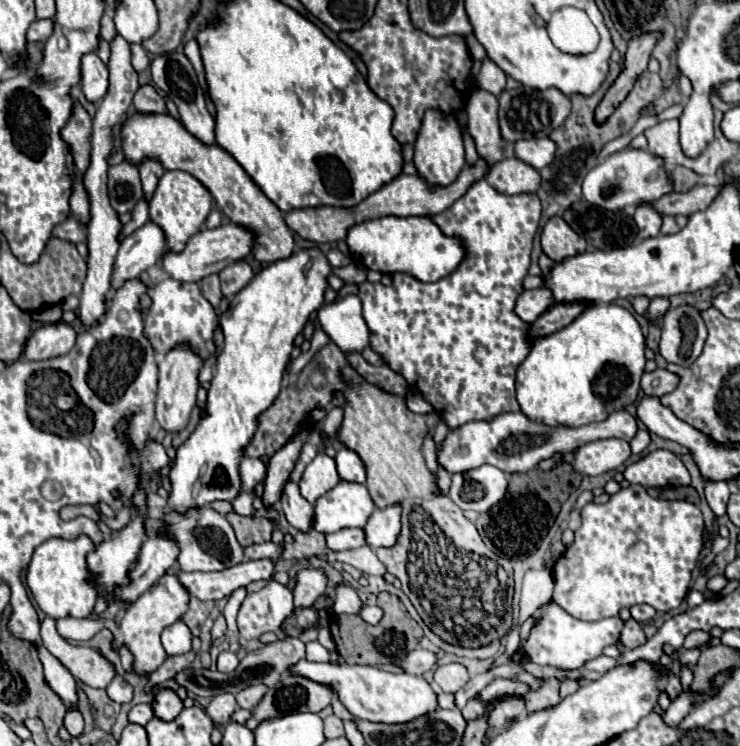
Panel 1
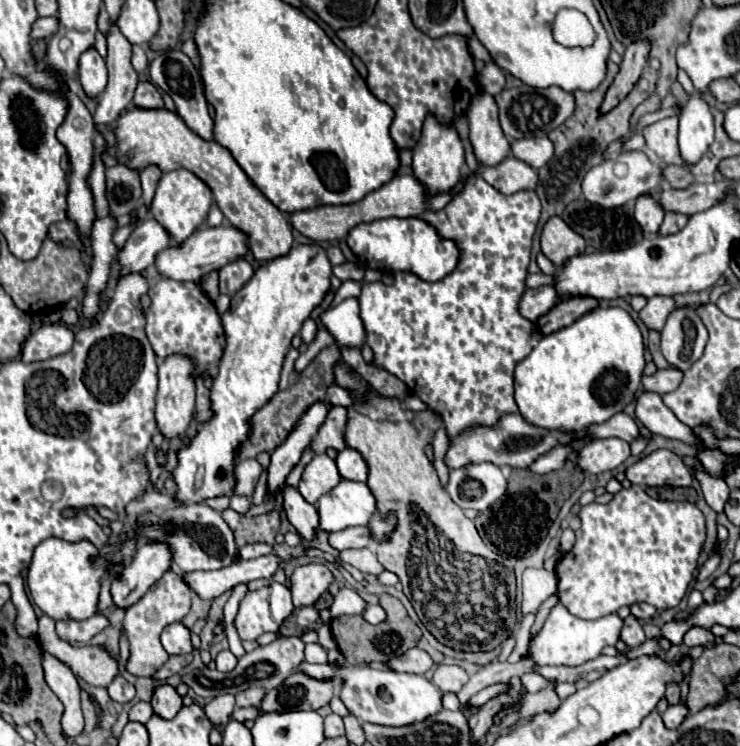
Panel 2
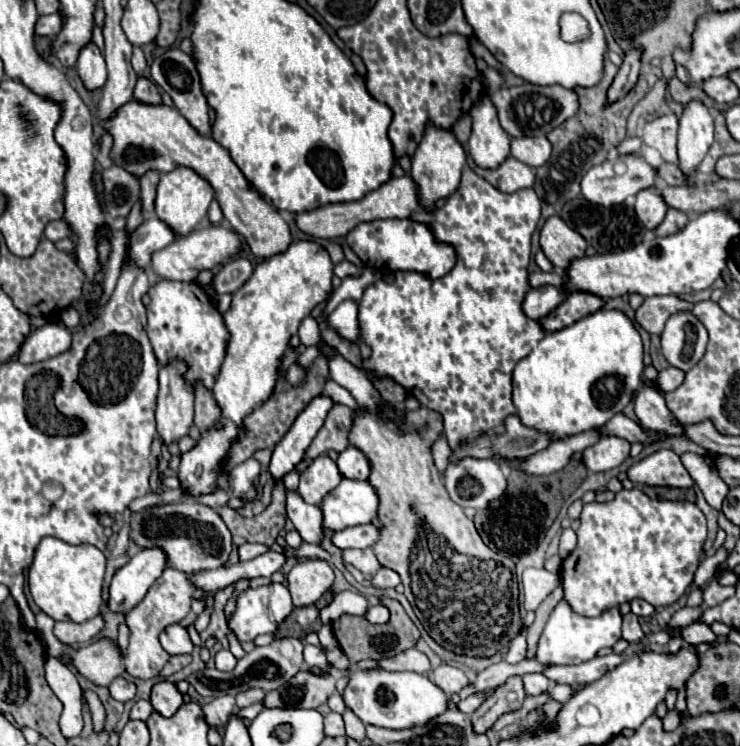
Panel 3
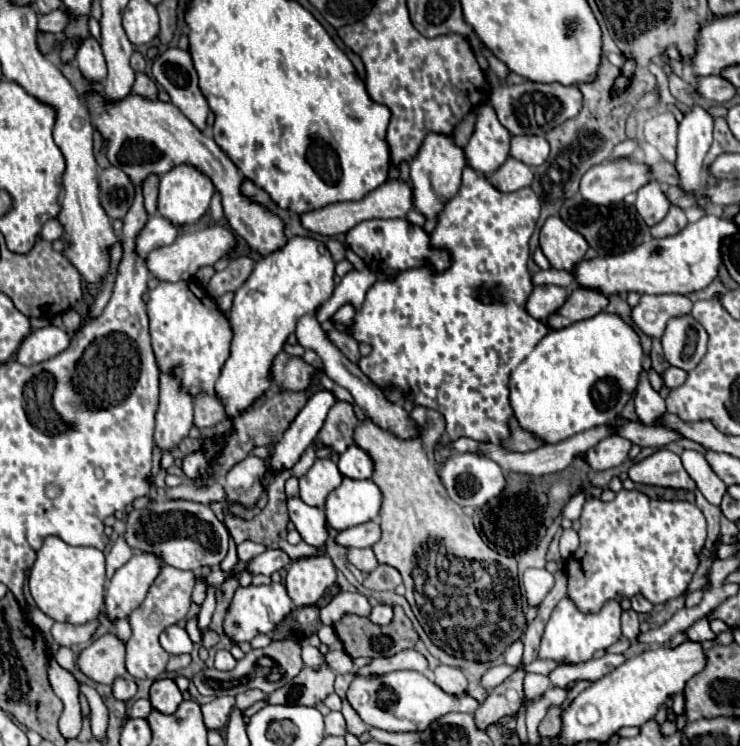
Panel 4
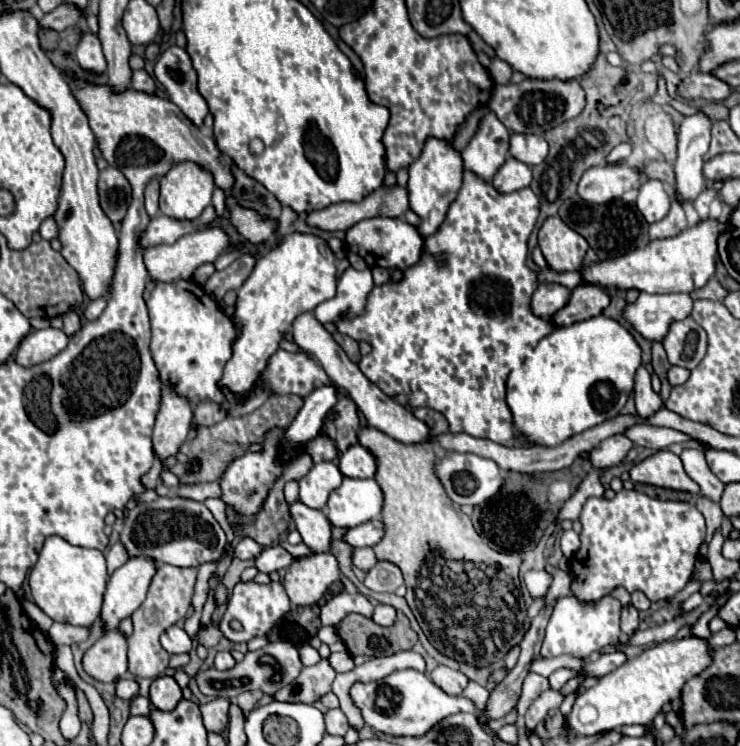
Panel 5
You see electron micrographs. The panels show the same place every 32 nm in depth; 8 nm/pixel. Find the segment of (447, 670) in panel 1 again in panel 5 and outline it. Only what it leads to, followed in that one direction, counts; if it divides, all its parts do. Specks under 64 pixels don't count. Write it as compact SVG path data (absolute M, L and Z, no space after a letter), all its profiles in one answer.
M436 666L436 668L432 670L430 678L432 678L432 682L434 682L438 688L442 688L442 690L444 690L446 694L450 694L450 696L462 696L462 692L464 692L464 688L466 688L466 684L468 684L468 678L466 678L462 672L452 670L452 668L448 668L448 666Z

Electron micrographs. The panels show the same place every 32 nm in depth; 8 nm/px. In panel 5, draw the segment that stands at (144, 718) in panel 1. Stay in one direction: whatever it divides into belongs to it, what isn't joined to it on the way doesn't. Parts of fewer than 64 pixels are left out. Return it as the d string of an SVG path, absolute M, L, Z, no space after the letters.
M134 696L130 704L130 714L132 716L148 716L150 714L150 700L144 696Z

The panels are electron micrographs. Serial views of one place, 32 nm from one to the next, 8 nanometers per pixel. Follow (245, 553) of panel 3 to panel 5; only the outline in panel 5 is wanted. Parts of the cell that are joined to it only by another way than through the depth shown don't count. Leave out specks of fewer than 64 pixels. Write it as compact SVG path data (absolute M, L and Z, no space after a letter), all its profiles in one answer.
M242 538L242 540L236 544L236 548L234 548L234 556L236 556L238 560L246 560L246 562L254 560L260 552L262 552L262 548L260 548L252 538Z

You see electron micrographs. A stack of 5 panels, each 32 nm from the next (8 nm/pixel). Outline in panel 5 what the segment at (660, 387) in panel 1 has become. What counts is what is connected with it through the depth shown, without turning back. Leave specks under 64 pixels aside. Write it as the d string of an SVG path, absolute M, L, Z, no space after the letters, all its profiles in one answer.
M672 366L672 368L668 370L668 380L670 380L672 386L680 386L680 384L684 384L684 382L688 380L688 376L690 376L690 370L688 370L688 368Z

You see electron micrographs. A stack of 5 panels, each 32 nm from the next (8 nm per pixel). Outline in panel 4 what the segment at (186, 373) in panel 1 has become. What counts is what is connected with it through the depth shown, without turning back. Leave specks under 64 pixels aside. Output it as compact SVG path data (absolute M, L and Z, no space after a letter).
M160 376L160 406L156 412L154 444L160 452L172 452L192 428L192 396L180 390L180 382L170 376Z

